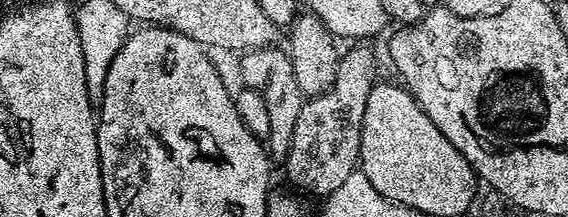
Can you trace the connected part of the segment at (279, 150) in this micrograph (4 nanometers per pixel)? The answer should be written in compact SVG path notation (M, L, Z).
M280 47L256 48L244 53L241 60L241 81L244 87L255 90L259 98L267 105L267 119L271 126L267 141L267 151L274 161L284 161L291 146L291 138L298 121L300 108L304 106L306 97L299 90L299 82L295 82L293 67L289 61L288 51Z

